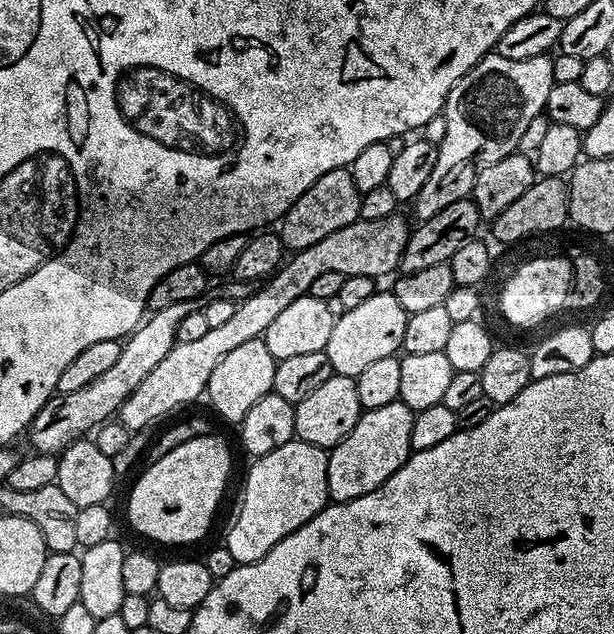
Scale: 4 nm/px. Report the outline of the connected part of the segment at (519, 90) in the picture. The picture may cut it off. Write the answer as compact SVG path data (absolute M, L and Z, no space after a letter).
M489 53L484 55L450 89L444 102L443 116L446 121L446 137L436 149L434 170L426 185L417 193L417 220L423 221L442 213L446 205L467 199L478 181L478 173L494 161L513 154L522 141L522 133L534 117L544 114L546 97L550 97L554 69L548 55L526 57L526 61L510 61L506 57Z

